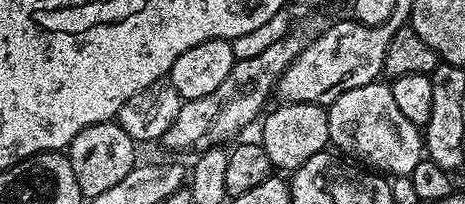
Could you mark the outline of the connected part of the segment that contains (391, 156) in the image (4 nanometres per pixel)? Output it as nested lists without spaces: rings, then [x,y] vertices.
[[[382,83],[356,86],[356,90],[340,94],[340,98],[328,105],[330,144],[339,153],[379,174],[390,178],[410,176],[412,170],[416,170],[418,163],[424,159],[424,136],[396,107],[390,84]]]

